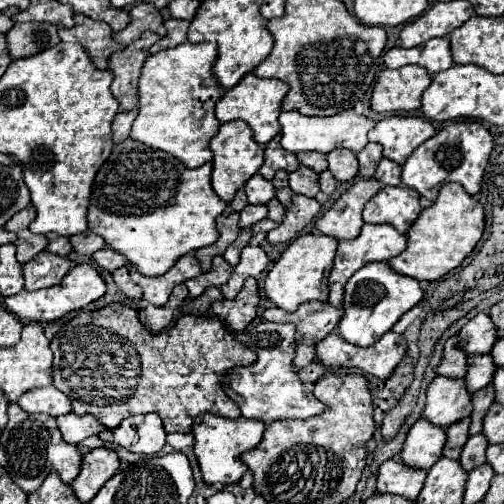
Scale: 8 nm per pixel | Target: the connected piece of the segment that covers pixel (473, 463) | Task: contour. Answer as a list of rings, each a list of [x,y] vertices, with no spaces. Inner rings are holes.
[[[477,433],[477,435],[471,435],[469,441],[465,443],[463,451],[461,451],[461,465],[465,471],[471,471],[471,469],[477,469],[479,465],[485,463],[485,449],[487,449],[489,441],[483,433]]]

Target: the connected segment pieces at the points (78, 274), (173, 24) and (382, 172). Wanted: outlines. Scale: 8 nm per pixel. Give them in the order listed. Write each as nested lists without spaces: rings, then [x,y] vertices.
[[[81,263],[81,265],[75,265],[59,285],[55,287],[47,287],[47,289],[39,289],[39,291],[19,291],[11,297],[5,297],[5,305],[11,313],[17,315],[17,319],[29,323],[29,321],[41,321],[41,323],[49,323],[49,321],[55,321],[55,319],[61,319],[63,315],[71,313],[71,311],[77,311],[77,309],[83,309],[87,307],[89,303],[97,301],[103,293],[105,293],[105,281],[103,277],[99,275],[99,271],[93,267],[93,265],[87,265],[87,263]]]
[[[167,19],[165,21],[165,27],[167,27],[167,35],[155,43],[151,47],[151,55],[153,53],[159,53],[163,49],[171,49],[171,47],[177,47],[181,43],[187,41],[187,29],[189,29],[189,21],[183,21],[183,19]]]
[[[383,159],[377,167],[375,179],[381,185],[399,185],[401,183],[401,165],[391,159]]]

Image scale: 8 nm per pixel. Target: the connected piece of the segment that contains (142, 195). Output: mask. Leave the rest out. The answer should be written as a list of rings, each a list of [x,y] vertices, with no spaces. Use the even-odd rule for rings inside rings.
[[[125,139],[113,147],[113,153],[95,177],[89,229],[101,235],[107,247],[123,253],[143,275],[159,277],[167,273],[179,257],[213,245],[219,239],[215,219],[225,211],[227,203],[213,191],[211,171],[213,163],[189,169],[163,151]]]

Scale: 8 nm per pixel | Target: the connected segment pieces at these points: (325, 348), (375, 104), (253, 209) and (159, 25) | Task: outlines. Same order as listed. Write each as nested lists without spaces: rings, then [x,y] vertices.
[[[387,331],[375,345],[363,349],[363,347],[357,347],[353,343],[347,343],[341,335],[337,333],[331,333],[327,335],[327,339],[323,339],[323,343],[319,343],[317,347],[317,357],[327,365],[327,367],[347,367],[347,369],[359,369],[359,371],[365,371],[365,373],[371,373],[379,379],[389,379],[391,373],[395,371],[395,367],[401,363],[401,359],[405,357],[407,353],[407,341],[403,335],[397,335],[395,331]]]
[[[407,65],[401,69],[385,69],[379,75],[379,81],[373,89],[373,97],[371,97],[371,109],[375,113],[389,113],[389,111],[415,111],[421,107],[421,95],[423,91],[429,87],[431,83],[431,75],[419,67],[419,65]]]
[[[247,205],[241,211],[239,225],[241,225],[241,229],[245,229],[245,227],[251,227],[251,225],[255,225],[257,221],[261,221],[265,217],[267,217],[267,205]]]
[[[139,3],[129,11],[129,15],[131,15],[131,23],[123,31],[115,33],[115,41],[129,45],[135,39],[139,39],[141,33],[145,33],[145,31],[155,31],[159,35],[165,35],[163,15],[159,13],[159,9],[155,5]]]

